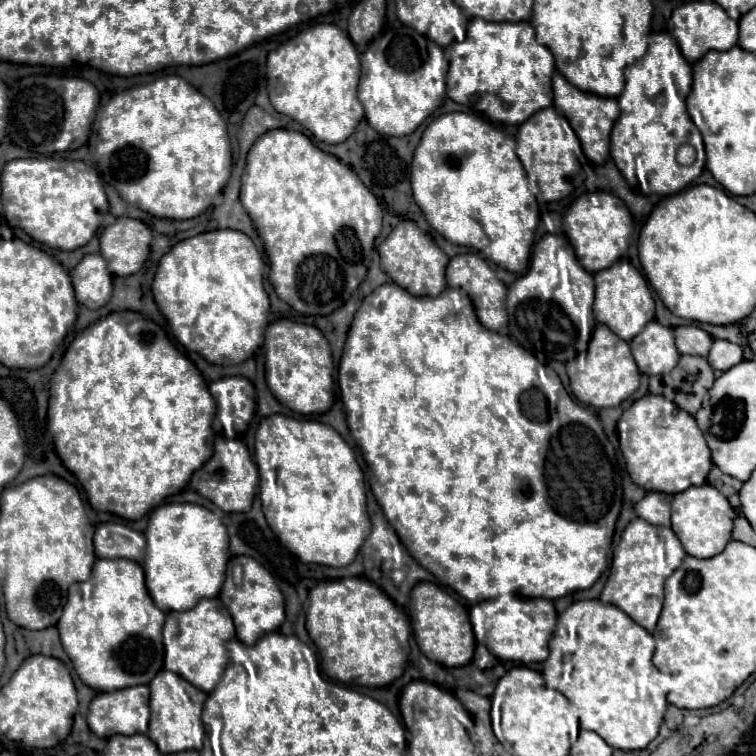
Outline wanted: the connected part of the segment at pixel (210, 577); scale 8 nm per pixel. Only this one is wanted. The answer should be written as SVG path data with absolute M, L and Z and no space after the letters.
M189 502L157 506L149 516L145 540L145 584L163 612L189 610L197 600L219 594L229 560L229 536L211 510Z

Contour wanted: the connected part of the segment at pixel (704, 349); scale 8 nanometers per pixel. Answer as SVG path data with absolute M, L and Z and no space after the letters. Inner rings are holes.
M677 326L673 328L675 334L675 344L679 354L697 354L697 356L707 356L713 338L699 326Z

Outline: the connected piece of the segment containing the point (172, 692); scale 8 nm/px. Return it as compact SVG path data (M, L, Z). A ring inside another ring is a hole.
M161 670L151 682L151 718L147 736L157 744L163 754L183 752L183 750L201 750L205 728L201 722L201 710L207 694L175 672Z

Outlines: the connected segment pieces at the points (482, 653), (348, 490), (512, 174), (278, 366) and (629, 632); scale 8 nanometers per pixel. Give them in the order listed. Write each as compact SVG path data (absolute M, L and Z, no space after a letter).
M477 646L475 656L473 656L473 662L475 662L481 670L485 670L485 668L493 668L499 660L497 660L485 646Z
M271 414L261 420L255 432L255 462L259 468L259 498L267 524L279 542L301 562L323 566L347 566L355 560L363 540L371 532L365 510L365 482L353 448L331 426L315 420L297 420L283 414Z
M449 112L423 132L411 164L411 188L427 222L449 242L481 252L497 266L523 273L529 266L539 210L515 154L515 140L474 112Z
M279 318L265 332L265 376L273 396L297 414L323 414L333 402L333 360L319 328Z
M579 600L559 614L549 648L551 654L543 662L545 685L561 692L579 708L579 724L583 730L597 732L611 748L617 750L643 750L657 736L667 710L667 700L655 682L657 668L651 662L655 642L645 628L613 604L603 604L601 600Z

